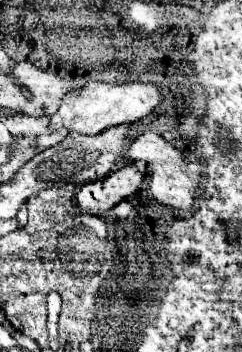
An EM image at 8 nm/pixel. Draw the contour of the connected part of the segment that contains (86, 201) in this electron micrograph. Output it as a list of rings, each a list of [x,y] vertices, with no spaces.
[[[126,164],[124,168],[110,172],[104,180],[82,184],[82,188],[76,194],[78,206],[86,212],[104,212],[116,206],[120,200],[132,196],[144,180],[144,174],[134,166]]]

